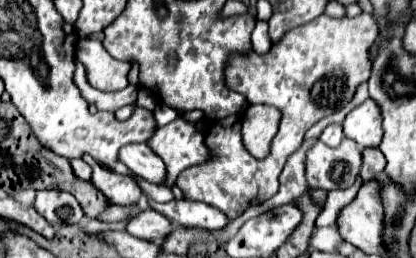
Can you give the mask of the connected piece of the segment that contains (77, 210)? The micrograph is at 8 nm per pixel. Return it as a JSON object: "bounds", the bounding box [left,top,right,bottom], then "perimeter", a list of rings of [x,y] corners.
{"bounds":[35,190,83,224],"perimeter":[[[59,190],[37,192],[35,210],[51,224],[77,224],[83,218],[83,210],[75,196]]]}

